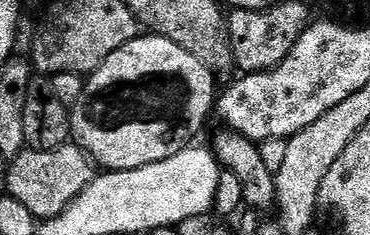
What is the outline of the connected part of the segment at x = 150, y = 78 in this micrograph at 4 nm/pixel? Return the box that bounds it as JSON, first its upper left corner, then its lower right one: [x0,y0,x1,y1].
[70,34,218,172]

